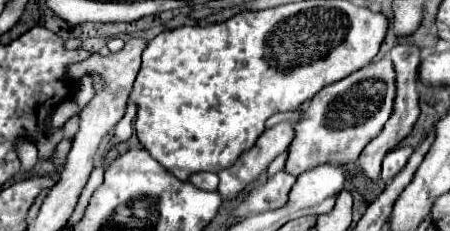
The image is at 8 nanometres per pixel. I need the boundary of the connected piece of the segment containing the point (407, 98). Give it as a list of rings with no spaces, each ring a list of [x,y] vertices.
[[[395,45],[389,53],[393,65],[395,65],[395,71],[397,71],[397,97],[395,97],[395,109],[393,109],[393,115],[391,119],[385,123],[383,131],[367,143],[367,147],[361,151],[359,155],[359,167],[361,171],[375,183],[379,181],[379,175],[381,175],[381,163],[383,163],[383,157],[395,149],[411,131],[413,131],[413,125],[419,117],[419,93],[417,93],[417,73],[419,73],[419,63],[421,63],[421,51],[417,45]]]

